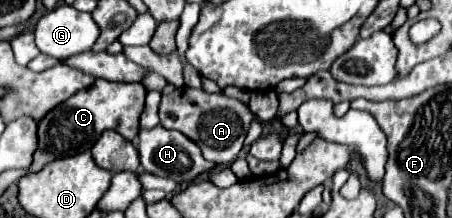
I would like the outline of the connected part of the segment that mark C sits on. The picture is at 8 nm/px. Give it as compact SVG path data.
M97 78L93 86L73 94L39 122L39 146L29 170L39 172L45 164L57 158L87 152L89 142L93 146L103 130L115 130L127 140L133 140L139 132L139 116L145 108L145 94L147 90L139 82L111 82Z

